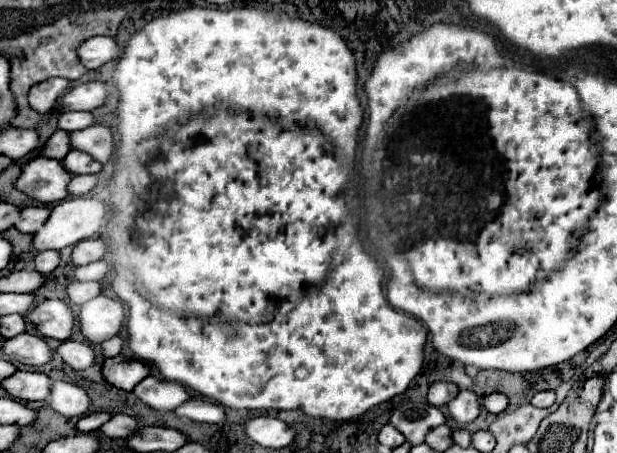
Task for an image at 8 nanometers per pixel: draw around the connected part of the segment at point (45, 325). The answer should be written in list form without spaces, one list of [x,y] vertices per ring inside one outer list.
[[[61,299],[39,303],[31,311],[29,321],[37,327],[37,331],[43,337],[51,337],[59,341],[67,341],[77,325],[71,307]]]

